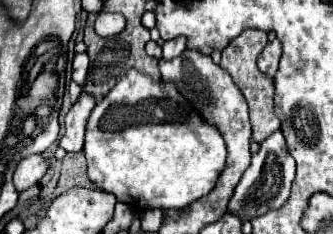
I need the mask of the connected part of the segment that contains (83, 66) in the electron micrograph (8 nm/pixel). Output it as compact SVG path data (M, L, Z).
M87 53L75 55L75 59L73 59L73 81L81 85L85 81L85 77L87 77L87 69L89 69Z

